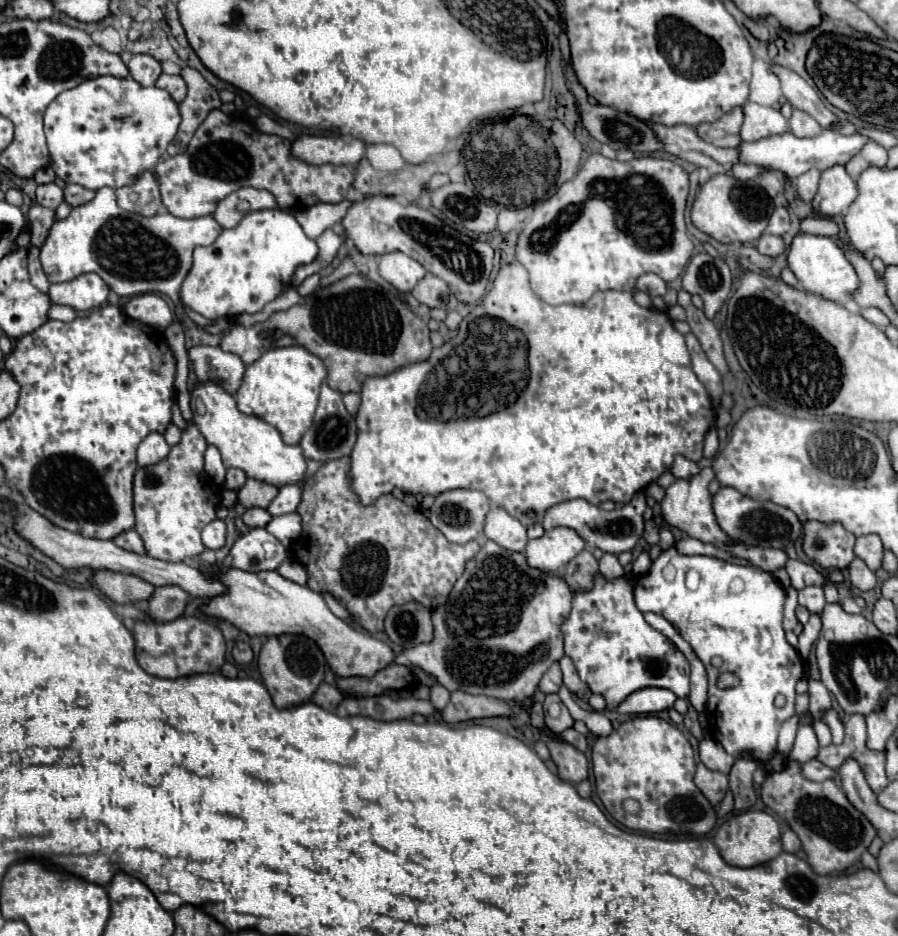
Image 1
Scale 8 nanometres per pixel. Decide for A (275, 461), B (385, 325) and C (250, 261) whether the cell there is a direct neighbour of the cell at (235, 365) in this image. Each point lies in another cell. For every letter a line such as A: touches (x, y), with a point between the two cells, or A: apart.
A: touches (219, 383)
B: touches (233, 353)
C: apart

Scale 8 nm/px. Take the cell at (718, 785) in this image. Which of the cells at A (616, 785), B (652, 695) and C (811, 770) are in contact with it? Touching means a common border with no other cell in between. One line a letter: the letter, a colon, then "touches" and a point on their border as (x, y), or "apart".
A: touches (699, 790)
B: apart
C: apart

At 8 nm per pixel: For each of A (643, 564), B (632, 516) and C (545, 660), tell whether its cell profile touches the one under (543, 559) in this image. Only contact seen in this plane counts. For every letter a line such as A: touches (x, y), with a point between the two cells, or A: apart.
A: apart
B: touches (572, 528)
C: touches (538, 568)

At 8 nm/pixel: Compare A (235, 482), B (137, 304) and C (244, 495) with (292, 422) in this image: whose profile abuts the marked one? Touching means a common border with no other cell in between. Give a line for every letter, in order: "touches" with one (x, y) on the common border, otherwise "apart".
A: apart
B: apart
C: apart

